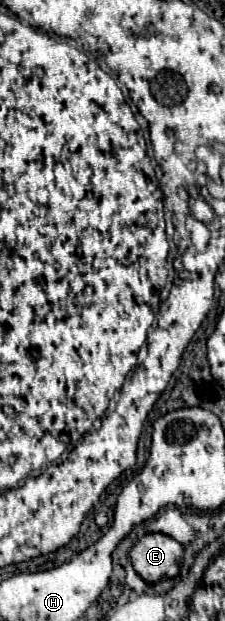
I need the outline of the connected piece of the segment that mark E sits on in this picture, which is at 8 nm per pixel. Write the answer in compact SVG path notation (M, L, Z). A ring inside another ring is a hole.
M147 534L133 546L129 556L137 574L145 582L155 584L179 574L183 546L167 534Z

